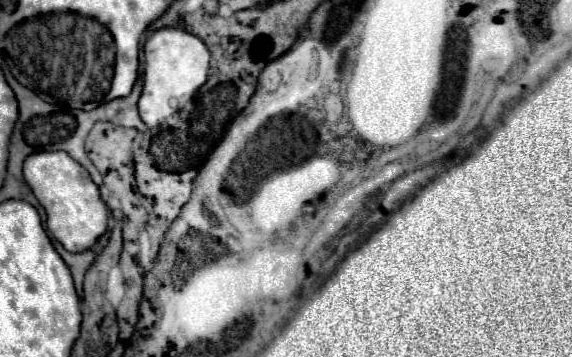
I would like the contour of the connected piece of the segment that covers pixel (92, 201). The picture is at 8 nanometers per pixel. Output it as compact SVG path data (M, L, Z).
M38 152L24 160L24 180L32 188L36 200L46 210L46 224L50 234L68 250L90 250L106 232L108 210L100 198L98 186L88 176L86 168L76 164L66 152Z

